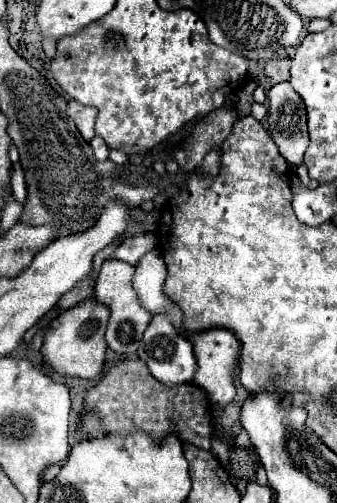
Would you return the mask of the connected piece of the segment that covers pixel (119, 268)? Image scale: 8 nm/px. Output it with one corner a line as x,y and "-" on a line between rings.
106,260
102,264
100,276
96,280
96,288
94,288
94,298
110,308
110,320
108,320
108,330
106,330
106,344
112,352
116,354
124,354
124,356
132,356
138,350
138,344
142,340
142,334
148,326
148,322
152,320
152,314
148,310
142,308
142,304
136,298
136,292
132,288
132,274
134,274
134,266
120,262
120,260

